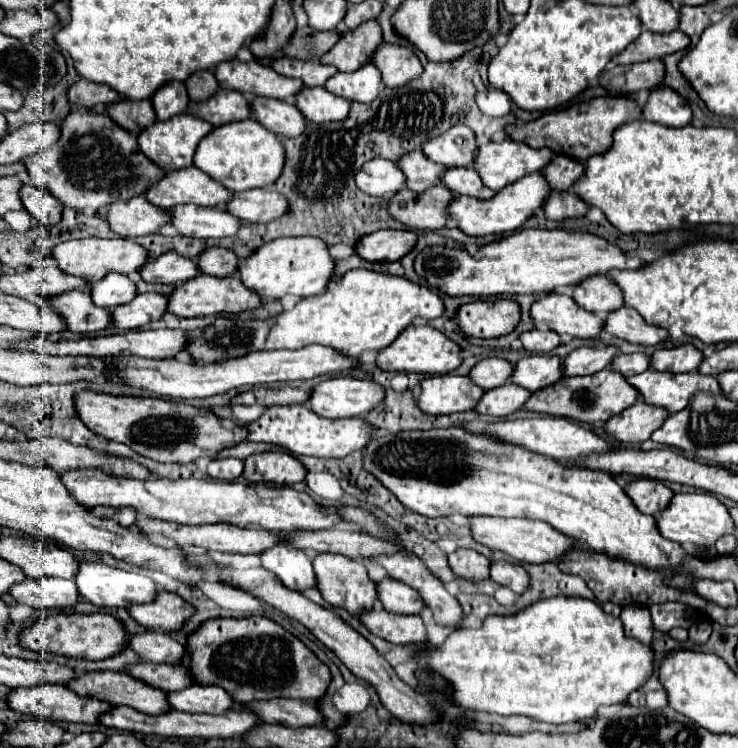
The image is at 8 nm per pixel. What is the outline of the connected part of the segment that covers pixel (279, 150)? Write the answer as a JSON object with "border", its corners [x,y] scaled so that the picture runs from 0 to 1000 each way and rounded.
{"border":[[[341,158],[295,168],[290,176],[285,176],[285,182],[274,184],[274,193],[268,193],[268,203],[263,206],[263,219],[314,257],[369,249],[371,241],[377,241],[377,235],[382,233],[385,217],[388,198],[379,184],[363,171],[355,171],[355,166]]]}

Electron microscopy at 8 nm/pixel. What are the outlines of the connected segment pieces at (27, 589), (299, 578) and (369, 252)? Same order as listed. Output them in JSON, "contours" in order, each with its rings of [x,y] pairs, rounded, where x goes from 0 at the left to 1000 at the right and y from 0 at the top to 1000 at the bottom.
{"contours":[[[[38,773],[30,781],[22,781],[14,794],[27,807],[65,816],[98,813],[108,802],[103,778],[87,773]]],[[[374,727],[374,733],[363,733],[360,738],[355,738],[352,749],[355,757],[374,767],[379,778],[393,789],[415,791],[431,783],[423,749],[407,733]]],[[[512,307],[493,316],[482,337],[499,350],[537,350],[564,329],[566,313],[558,307]]]]}

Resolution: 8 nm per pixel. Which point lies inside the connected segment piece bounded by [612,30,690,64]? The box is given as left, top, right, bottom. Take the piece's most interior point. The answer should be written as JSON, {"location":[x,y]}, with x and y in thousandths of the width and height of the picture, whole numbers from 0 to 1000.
{"location":[877,61]}

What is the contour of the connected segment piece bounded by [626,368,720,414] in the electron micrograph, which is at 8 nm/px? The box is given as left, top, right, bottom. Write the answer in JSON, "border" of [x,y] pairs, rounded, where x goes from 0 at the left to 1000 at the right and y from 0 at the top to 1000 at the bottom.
{"border":[[[878,492],[875,497],[864,503],[848,505],[848,511],[856,513],[867,524],[867,532],[875,540],[894,543],[908,553],[930,545],[932,532],[946,521],[957,521],[967,529],[976,527],[976,516],[970,505],[954,503],[946,497],[911,500],[911,497],[889,497]]]}

